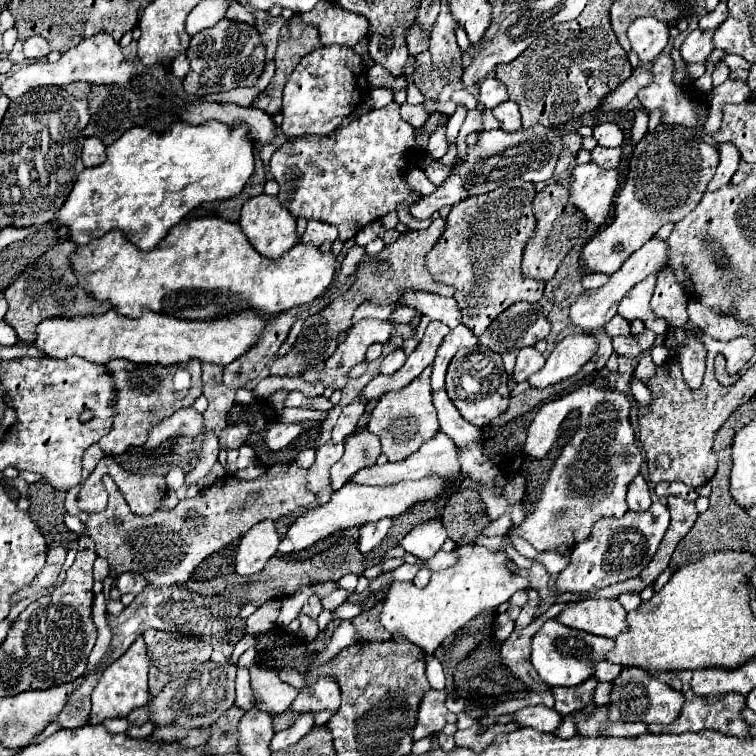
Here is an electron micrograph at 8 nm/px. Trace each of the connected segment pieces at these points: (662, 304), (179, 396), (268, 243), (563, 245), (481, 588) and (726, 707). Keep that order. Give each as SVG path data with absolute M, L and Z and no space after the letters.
M663 268L657 276L657 286L651 298L651 310L657 318L667 320L671 328L687 322L687 292L673 280L673 274Z
M111 360L107 364L117 388L117 414L113 428L97 444L107 456L119 456L131 446L143 446L151 424L173 414L175 410L189 408L201 396L201 362L189 364L129 364L127 360Z
M255 196L249 198L243 208L241 208L241 220L239 226L243 234L249 238L253 248L265 256L265 258L281 258L285 252L289 252L297 244L297 234L295 234L295 218L289 214L287 208L281 206L277 196Z
M569 178L555 182L555 184L551 182L541 192L537 192L537 196L533 200L533 214L537 218L537 224L535 224L533 240L529 240L529 244L525 246L525 252L523 252L521 270L523 270L525 278L549 282L553 278L557 266L565 258L565 254L575 246L577 238L583 234L579 230L585 230L585 228L581 228L581 224L585 224L587 218L575 206L571 206L571 202L567 200L569 198L567 184L569 184Z
M467 544L459 546L457 552L461 556L459 562L447 570L433 572L425 588L417 588L413 582L393 582L381 610L379 620L387 632L401 634L427 654L433 654L447 636L455 634L477 614L507 602L517 590L543 590L551 580L551 574L539 560L533 560L531 568L521 570L505 550L493 552L481 544Z
M685 692L685 706L681 710L681 716L667 726L649 726L651 734L669 734L673 730L699 730L699 728L711 728L721 734L731 734L739 738L751 738L749 726L741 716L741 710L745 708L745 696L725 696L725 700L715 700L709 704L705 696L697 696L695 692Z

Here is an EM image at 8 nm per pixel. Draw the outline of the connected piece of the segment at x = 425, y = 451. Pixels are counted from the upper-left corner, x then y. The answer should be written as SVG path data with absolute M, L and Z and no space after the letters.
M439 432L433 436L433 440L427 440L413 456L401 460L401 462L387 462L385 466L371 466L365 470L359 470L349 478L353 484L367 484L367 486L389 486L397 484L401 480L419 480L427 474L441 474L441 476L459 476L459 460L457 460L457 448L449 436Z

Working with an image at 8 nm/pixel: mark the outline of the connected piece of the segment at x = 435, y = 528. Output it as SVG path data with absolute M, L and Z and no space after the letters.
M429 520L415 526L403 540L401 546L405 552L417 556L419 560L429 560L441 550L441 544L447 540L447 532L439 520Z

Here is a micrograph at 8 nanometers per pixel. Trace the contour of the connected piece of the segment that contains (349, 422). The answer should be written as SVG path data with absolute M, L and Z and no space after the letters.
M355 398L351 404L347 404L347 406L343 408L343 412L341 412L341 416L339 416L333 432L331 432L331 442L333 442L333 444L343 442L345 436L349 436L349 434L355 430L357 420L359 420L359 416L361 416L363 412L365 412L365 402L363 402L363 400Z

